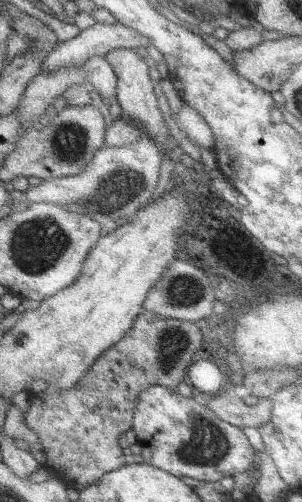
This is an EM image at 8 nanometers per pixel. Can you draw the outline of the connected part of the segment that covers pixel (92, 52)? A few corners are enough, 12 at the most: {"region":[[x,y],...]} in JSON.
{"region":[[95,21],[58,42],[41,73],[79,67],[116,48],[145,48],[144,36],[119,23]]}

